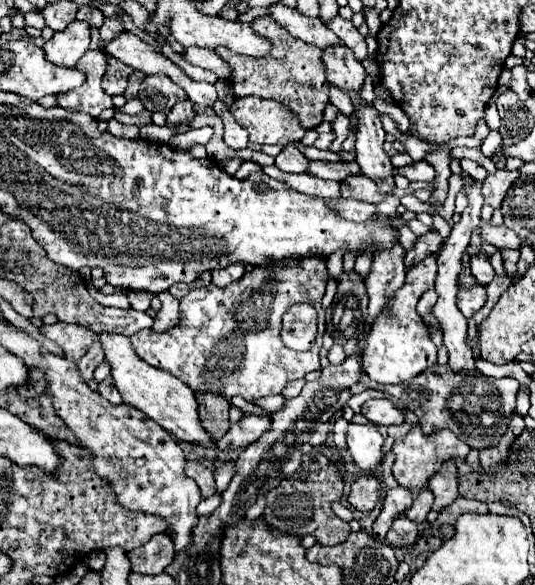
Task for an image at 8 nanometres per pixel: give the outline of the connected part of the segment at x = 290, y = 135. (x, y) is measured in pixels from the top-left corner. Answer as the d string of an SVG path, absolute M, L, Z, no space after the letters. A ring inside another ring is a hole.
M239 97L231 105L237 123L249 131L249 141L253 143L277 143L287 147L305 135L299 121L281 103L259 99L259 97Z

